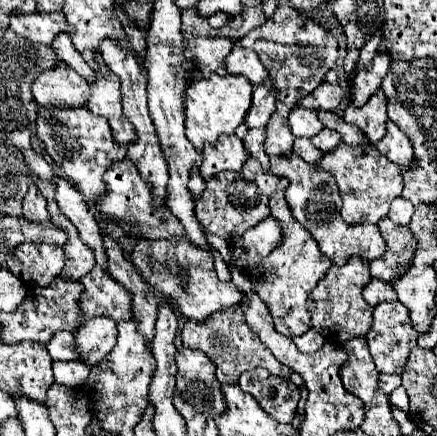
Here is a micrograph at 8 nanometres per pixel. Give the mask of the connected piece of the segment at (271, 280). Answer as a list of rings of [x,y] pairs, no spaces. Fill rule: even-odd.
[[[282,191],[272,193],[268,207],[270,207],[270,215],[280,223],[282,241],[268,257],[262,259],[262,263],[258,265],[262,269],[252,269],[246,275],[254,283],[254,293],[268,305],[276,331],[286,337],[296,337],[310,329],[310,311],[306,307],[306,299],[310,291],[318,285],[318,281],[326,275],[332,261],[320,251],[312,235],[292,217]]]

